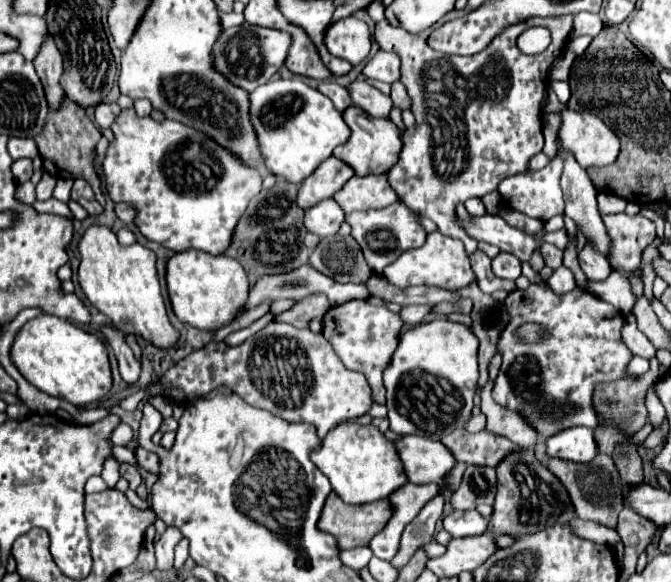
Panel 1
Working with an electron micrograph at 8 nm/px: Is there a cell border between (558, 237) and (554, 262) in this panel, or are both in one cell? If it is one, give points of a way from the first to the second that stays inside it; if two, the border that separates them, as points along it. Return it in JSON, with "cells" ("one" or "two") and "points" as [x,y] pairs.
{"cells":"two","points":[[541,244],[553,245],[559,248],[559,250],[563,251]]}

